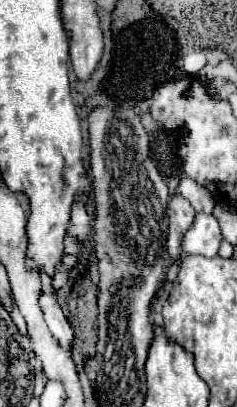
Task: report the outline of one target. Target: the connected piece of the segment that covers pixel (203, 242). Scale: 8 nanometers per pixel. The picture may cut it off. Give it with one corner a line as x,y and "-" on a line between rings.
197,213
193,225
183,235
181,255
169,267
167,279
173,281
177,277
179,265
181,265
181,259
183,257
187,257
191,253
213,257
219,251
219,243
221,243
221,231
217,227
217,219
213,219
213,215
207,215
207,213

